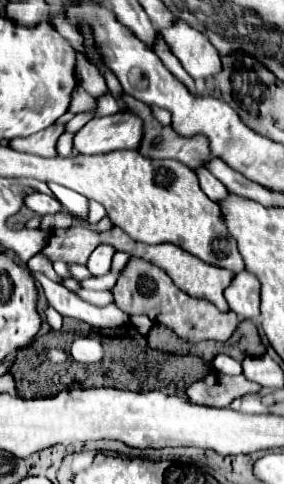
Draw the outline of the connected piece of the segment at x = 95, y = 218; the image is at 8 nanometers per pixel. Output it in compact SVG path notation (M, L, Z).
M88 201L88 221L98 223L102 217L106 217L104 207L100 203L96 203L96 201Z

